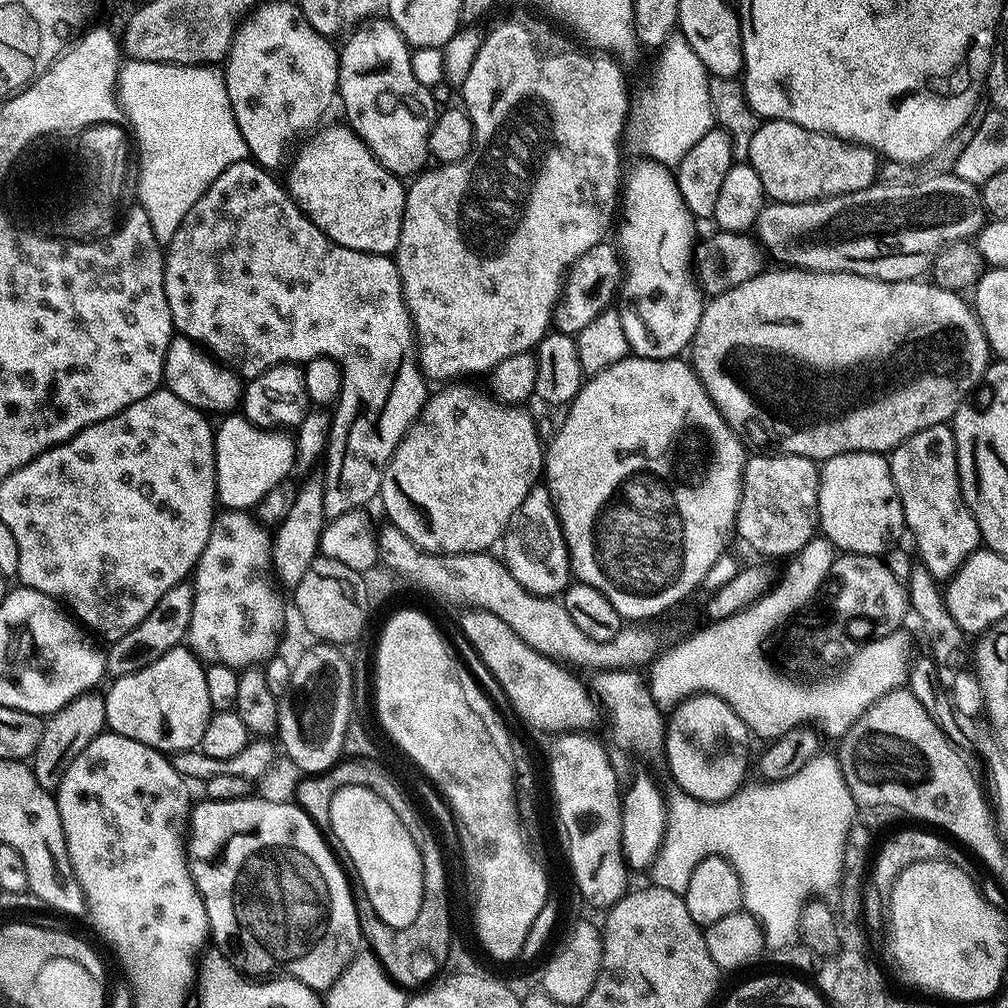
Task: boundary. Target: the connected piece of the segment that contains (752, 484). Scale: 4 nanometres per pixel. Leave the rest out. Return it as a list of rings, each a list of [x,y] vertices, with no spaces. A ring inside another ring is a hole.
[[[787,454],[752,455],[745,459],[744,473],[740,479],[735,535],[741,536],[754,551],[764,556],[792,558],[818,532],[820,474],[817,461]]]

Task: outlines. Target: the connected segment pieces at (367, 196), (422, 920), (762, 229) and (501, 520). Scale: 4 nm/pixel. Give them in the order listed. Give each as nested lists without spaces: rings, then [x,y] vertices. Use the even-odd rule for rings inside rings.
[[[323,128],[301,150],[288,172],[286,187],[292,199],[334,242],[359,252],[395,253],[406,195],[401,177],[383,168],[353,129]]]
[[[432,872],[432,876],[428,876],[428,884],[432,884],[432,904],[423,908],[424,912],[418,910],[418,918],[414,918],[411,928],[386,926],[382,918],[378,918],[378,910],[374,910],[371,902],[368,904],[368,928],[360,928],[363,943],[379,958],[384,971],[408,990],[427,985],[441,971],[439,968],[445,967],[453,943],[452,920],[448,917],[449,877],[440,880],[440,872]]]
[[[954,174],[928,176],[910,186],[877,182],[870,188],[812,200],[808,204],[765,203],[754,225],[759,243],[777,252],[788,266],[809,272],[849,272],[875,280],[915,280],[931,269],[936,256],[947,244],[972,240],[986,223],[981,189]]]
[[[452,382],[441,392],[433,391],[424,402],[420,416],[408,427],[408,432],[401,438],[399,446],[394,450],[390,462],[384,467],[384,477],[380,483],[379,503],[384,503],[384,512],[388,515],[387,523],[406,534],[410,542],[420,549],[435,553],[483,553],[491,549],[492,543],[499,541],[505,533],[505,528],[511,520],[511,515],[518,510],[522,500],[530,494],[530,490],[538,484],[544,470],[545,445],[540,444],[540,432],[532,421],[532,416],[524,406],[505,403],[499,398],[487,396],[476,388],[471,388],[466,382]]]

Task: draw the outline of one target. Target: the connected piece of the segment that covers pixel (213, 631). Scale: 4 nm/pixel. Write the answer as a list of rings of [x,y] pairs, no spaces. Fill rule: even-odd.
[[[224,510],[213,520],[206,550],[190,580],[192,613],[186,644],[201,661],[243,670],[277,655],[285,631],[286,602],[274,575],[273,541],[269,529],[251,511]]]

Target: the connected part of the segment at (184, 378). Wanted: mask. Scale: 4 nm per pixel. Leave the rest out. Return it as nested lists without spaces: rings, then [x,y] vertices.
[[[179,334],[173,335],[170,346],[166,350],[162,384],[167,391],[182,398],[182,402],[200,409],[205,414],[231,413],[235,409],[232,407],[235,404],[237,407],[242,400],[241,377],[231,367],[225,366],[209,355],[203,347],[197,345],[195,340],[189,340],[188,337]]]

